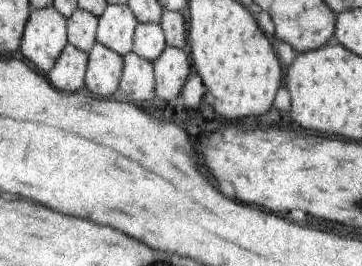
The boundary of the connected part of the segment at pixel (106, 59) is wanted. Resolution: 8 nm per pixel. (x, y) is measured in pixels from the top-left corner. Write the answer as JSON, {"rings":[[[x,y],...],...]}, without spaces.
{"rings":[[[101,42],[90,51],[90,65],[86,75],[86,87],[95,96],[111,97],[120,89],[126,59]]]}

